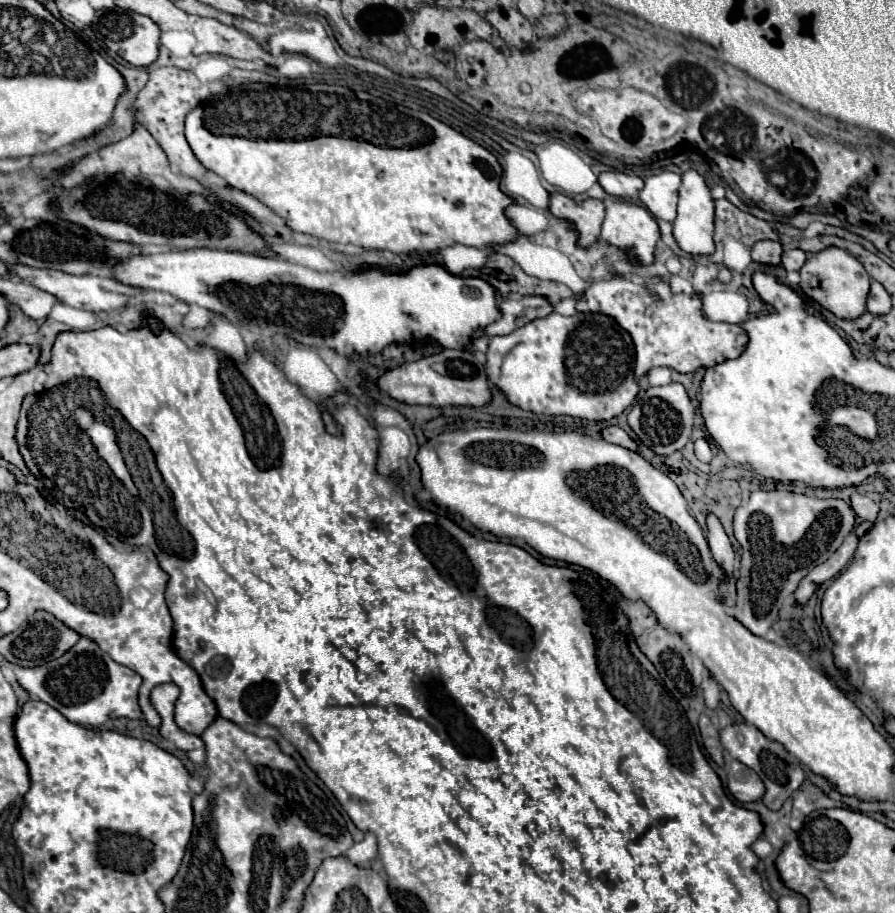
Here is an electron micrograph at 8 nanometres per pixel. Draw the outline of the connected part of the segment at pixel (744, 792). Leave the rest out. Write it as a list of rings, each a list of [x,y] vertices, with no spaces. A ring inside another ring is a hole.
[[[734,761],[728,769],[728,789],[740,803],[760,801],[766,791],[758,773],[754,773],[754,769],[742,765],[740,761]]]

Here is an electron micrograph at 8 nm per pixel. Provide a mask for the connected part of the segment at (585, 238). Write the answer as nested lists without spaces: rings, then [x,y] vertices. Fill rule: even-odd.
[[[552,193],[550,213],[558,219],[572,223],[572,227],[578,233],[578,245],[592,247],[598,241],[602,217],[606,217],[606,207],[598,199],[574,201],[562,193]]]

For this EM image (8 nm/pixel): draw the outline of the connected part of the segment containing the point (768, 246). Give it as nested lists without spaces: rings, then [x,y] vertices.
[[[758,241],[752,247],[752,259],[762,265],[780,265],[782,257],[782,245],[776,241]]]

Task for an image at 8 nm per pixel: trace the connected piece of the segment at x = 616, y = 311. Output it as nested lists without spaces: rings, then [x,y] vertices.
[[[626,277],[594,281],[578,299],[580,313],[604,313],[614,317],[622,329],[632,335],[636,349],[636,377],[640,379],[652,367],[672,367],[678,373],[694,373],[700,367],[712,367],[726,359],[736,359],[748,341],[740,325],[712,323],[702,317],[698,295],[672,295],[660,285],[634,285]]]

